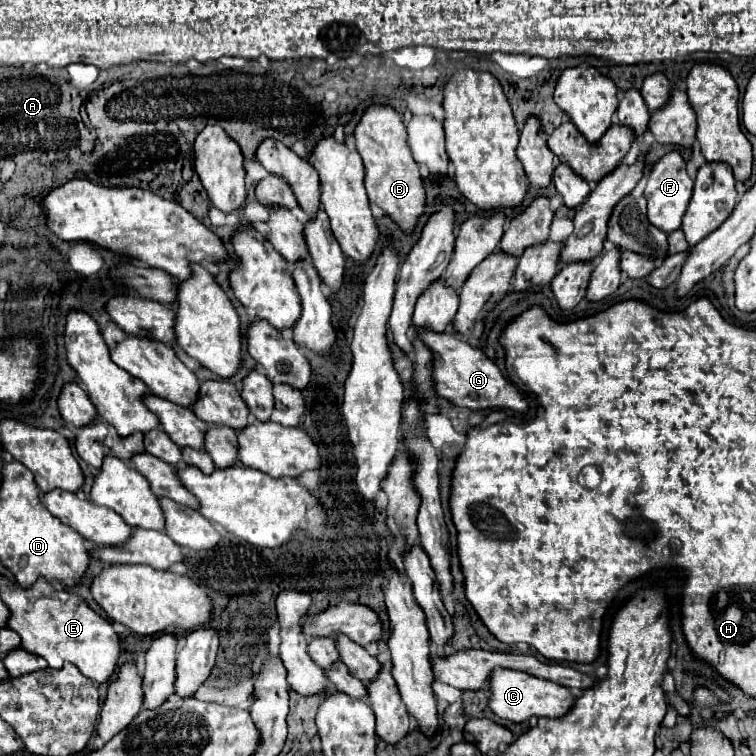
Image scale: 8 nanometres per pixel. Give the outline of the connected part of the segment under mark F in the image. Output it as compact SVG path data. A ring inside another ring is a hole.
M673 150L665 154L655 166L651 166L649 176L647 176L647 186L645 186L645 198L647 198L647 218L651 224L661 228L663 232L673 232L681 226L681 218L687 210L687 204L691 200L693 192L693 180L687 174L685 160L679 150Z

